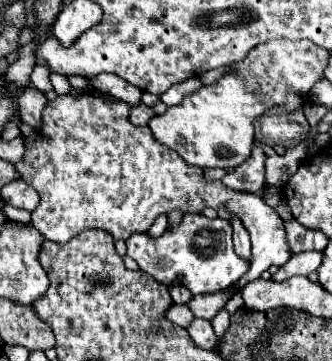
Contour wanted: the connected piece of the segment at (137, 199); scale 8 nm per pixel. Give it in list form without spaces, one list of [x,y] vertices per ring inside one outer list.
[[[88,89],[78,95],[58,95],[54,101],[46,103],[42,111],[42,125],[36,129],[36,133],[40,135],[40,139],[26,139],[26,153],[16,163],[16,169],[20,171],[22,181],[30,183],[40,193],[40,205],[36,211],[32,211],[32,225],[40,229],[42,235],[50,241],[66,243],[86,229],[102,229],[108,231],[114,241],[126,241],[130,233],[146,233],[158,215],[168,215],[174,209],[180,209],[182,213],[202,213],[206,207],[212,207],[216,211],[224,207],[242,221],[252,239],[250,269],[240,277],[240,281],[236,281],[222,293],[192,297],[188,307],[198,319],[212,321],[214,315],[224,309],[226,301],[248,281],[258,279],[270,265],[284,265],[292,255],[290,247],[286,245],[284,221],[270,205],[264,203],[258,193],[242,193],[228,189],[222,181],[206,181],[202,169],[186,165],[182,157],[178,157],[178,153],[154,139],[148,127],[134,127],[130,123],[130,105],[124,101],[104,99],[96,89]]]

